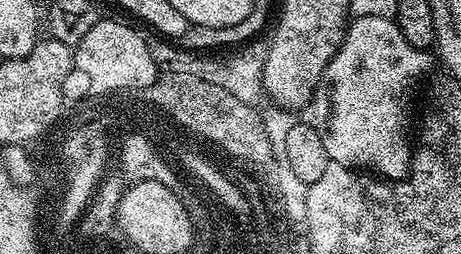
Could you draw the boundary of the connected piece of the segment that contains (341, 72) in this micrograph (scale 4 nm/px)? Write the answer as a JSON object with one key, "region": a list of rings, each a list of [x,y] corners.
{"region":[[[362,16],[353,18],[348,24],[348,30],[344,32],[344,40],[338,49],[338,53],[334,53],[334,57],[330,61],[330,65],[326,65],[326,69],[320,75],[320,83],[316,86],[316,94],[312,96],[310,104],[311,122],[318,129],[318,133],[322,137],[322,145],[326,145],[326,153],[329,160],[334,163],[340,163],[343,167],[351,167],[353,169],[363,169],[368,173],[375,173],[377,176],[386,179],[405,179],[409,171],[412,170],[412,153],[413,144],[408,144],[408,131],[404,128],[404,94],[408,91],[408,86],[415,79],[420,79],[432,67],[432,59],[434,63],[434,55],[431,50],[423,51],[414,45],[410,45],[410,41],[406,41],[406,37],[402,37],[402,29],[398,29],[395,18],[386,16]]]}

